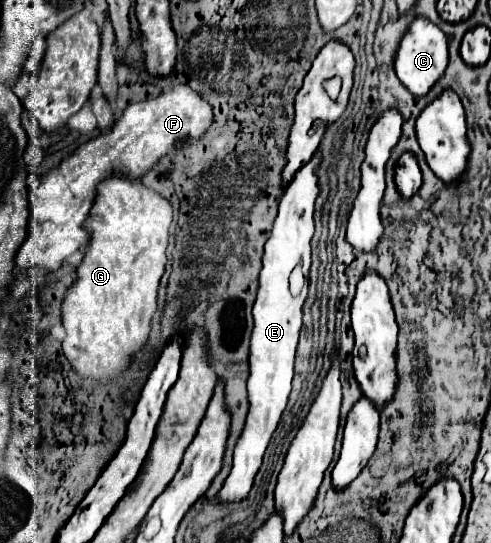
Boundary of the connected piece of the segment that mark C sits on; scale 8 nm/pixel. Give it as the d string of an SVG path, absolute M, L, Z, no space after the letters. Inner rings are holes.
M414 19L408 33L402 37L398 53L396 53L396 61L394 61L394 69L398 79L404 83L404 87L416 95L422 97L426 95L438 79L444 77L444 71L448 67L448 41L446 35L436 27L430 25L430 21L426 19Z

